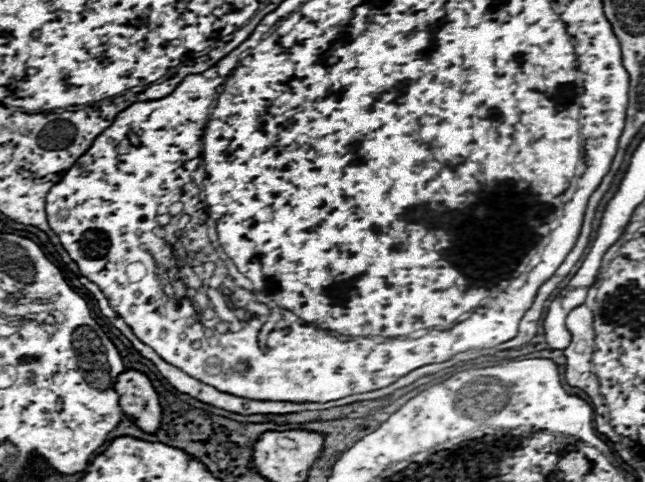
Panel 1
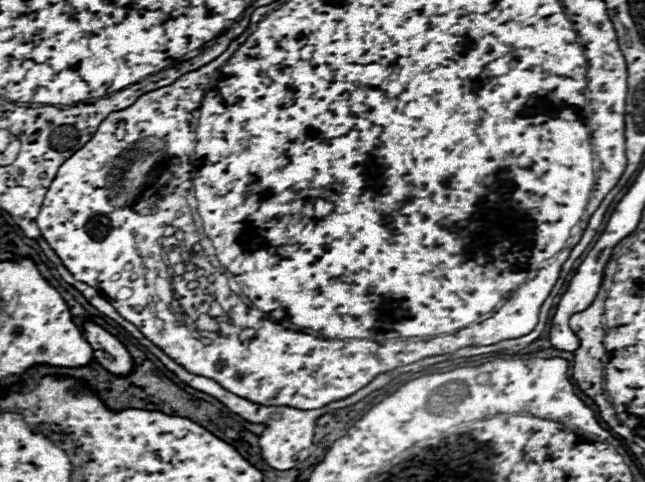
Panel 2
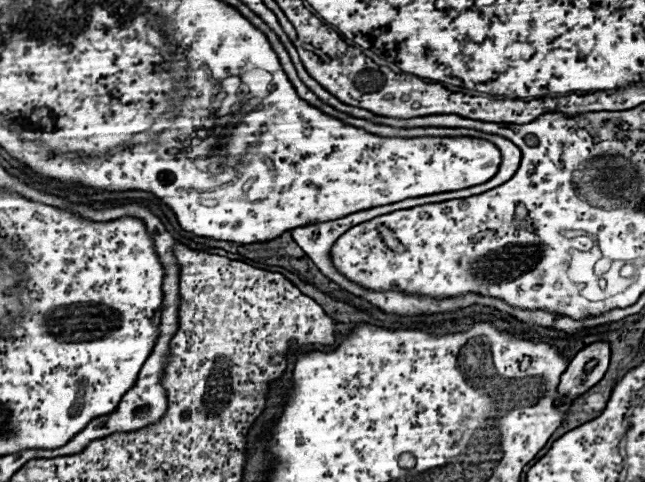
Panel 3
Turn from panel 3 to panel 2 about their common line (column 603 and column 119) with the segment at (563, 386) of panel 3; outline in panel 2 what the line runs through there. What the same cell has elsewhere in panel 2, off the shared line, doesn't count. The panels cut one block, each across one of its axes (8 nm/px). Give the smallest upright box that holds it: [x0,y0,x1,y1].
[84,320,134,378]

